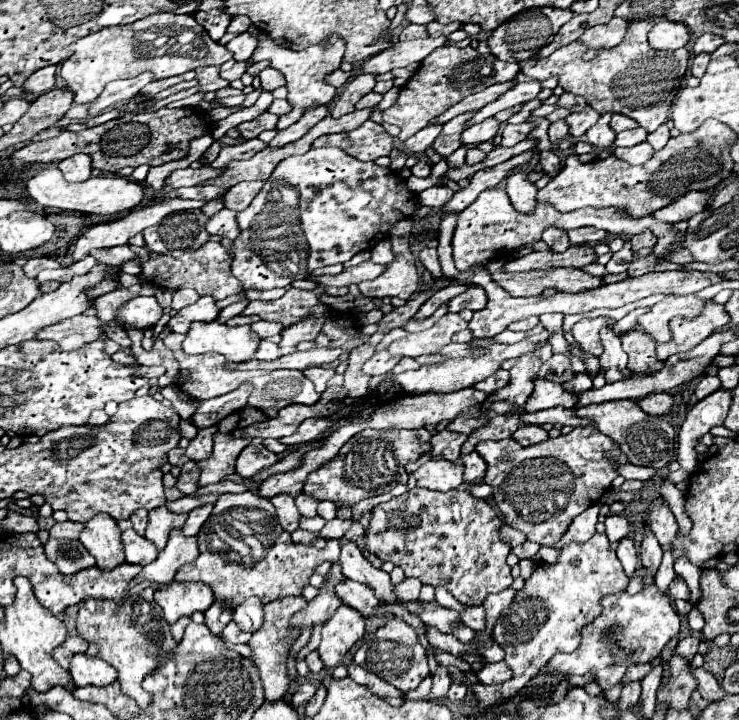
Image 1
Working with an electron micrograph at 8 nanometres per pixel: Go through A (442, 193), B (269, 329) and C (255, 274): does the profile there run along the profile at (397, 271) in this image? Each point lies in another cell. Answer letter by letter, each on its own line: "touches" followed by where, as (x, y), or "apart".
A: apart
B: apart
C: touches (403, 220)

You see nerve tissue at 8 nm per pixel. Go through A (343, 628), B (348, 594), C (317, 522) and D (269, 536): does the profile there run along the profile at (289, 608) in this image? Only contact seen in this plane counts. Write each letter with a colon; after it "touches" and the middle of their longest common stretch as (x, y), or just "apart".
A: apart
B: apart
C: apart
D: touches (281, 598)

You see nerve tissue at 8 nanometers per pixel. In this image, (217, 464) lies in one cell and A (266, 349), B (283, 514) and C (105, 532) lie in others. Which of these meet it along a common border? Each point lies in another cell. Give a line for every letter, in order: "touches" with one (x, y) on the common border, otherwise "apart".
A: apart
B: apart
C: apart

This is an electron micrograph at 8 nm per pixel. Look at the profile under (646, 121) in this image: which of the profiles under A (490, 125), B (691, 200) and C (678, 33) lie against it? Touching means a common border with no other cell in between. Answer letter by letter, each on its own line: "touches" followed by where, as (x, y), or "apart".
A: apart
B: apart
C: touches (652, 46)

